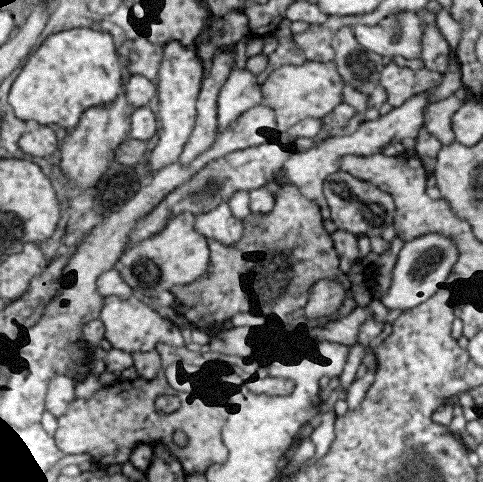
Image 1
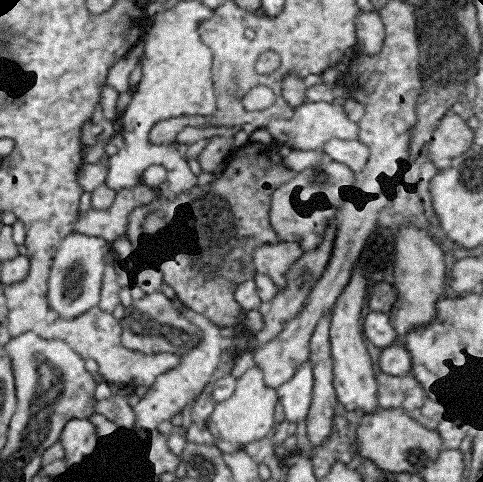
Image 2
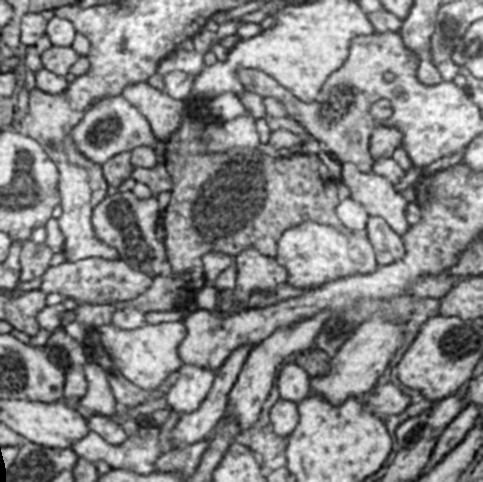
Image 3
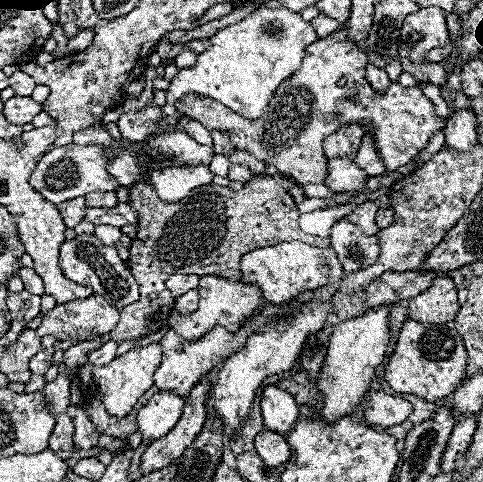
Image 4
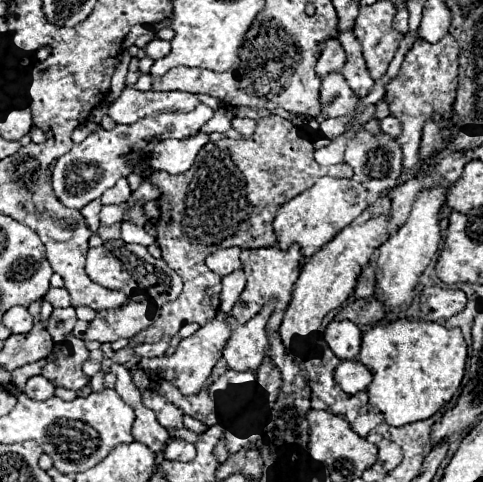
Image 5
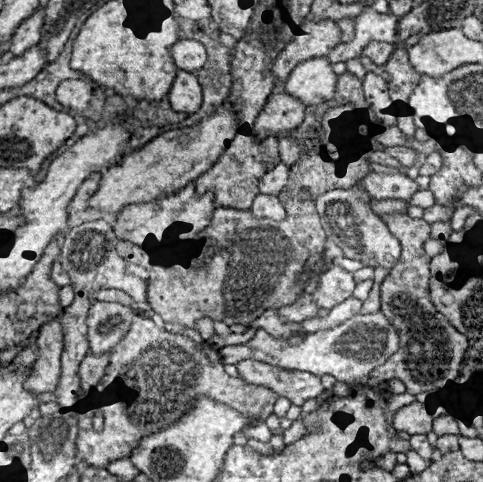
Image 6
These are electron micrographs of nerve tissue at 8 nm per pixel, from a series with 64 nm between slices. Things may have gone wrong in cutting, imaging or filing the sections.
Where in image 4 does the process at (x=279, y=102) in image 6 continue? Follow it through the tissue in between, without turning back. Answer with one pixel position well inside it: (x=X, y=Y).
(x=181, y=363)

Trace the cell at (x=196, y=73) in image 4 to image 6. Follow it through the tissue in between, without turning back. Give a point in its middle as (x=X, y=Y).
(x=185, y=456)

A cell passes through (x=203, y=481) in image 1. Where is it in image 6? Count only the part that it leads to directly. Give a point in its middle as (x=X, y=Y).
(x=123, y=468)

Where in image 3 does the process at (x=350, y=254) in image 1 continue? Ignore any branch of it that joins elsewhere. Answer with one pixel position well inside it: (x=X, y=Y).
(x=158, y=180)

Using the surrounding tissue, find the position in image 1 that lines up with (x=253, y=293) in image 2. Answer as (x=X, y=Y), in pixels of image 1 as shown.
(x=255, y=197)

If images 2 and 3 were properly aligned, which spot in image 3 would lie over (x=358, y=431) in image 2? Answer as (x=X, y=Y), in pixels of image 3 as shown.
(x=218, y=453)

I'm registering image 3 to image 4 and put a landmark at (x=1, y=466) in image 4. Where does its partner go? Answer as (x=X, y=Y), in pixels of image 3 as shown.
(x=16, y=411)

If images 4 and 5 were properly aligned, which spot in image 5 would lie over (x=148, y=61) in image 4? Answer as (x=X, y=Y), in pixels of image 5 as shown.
(x=124, y=54)

